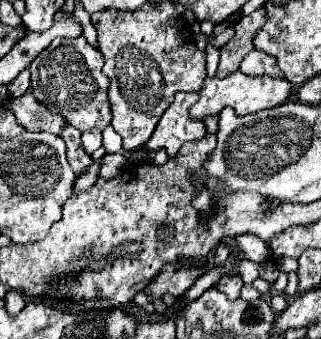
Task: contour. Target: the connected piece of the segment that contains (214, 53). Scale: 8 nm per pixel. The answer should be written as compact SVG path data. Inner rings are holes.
M212 44L206 46L206 60L208 60L208 76L214 76L216 68L218 68L218 56L220 56L220 50L216 50Z

